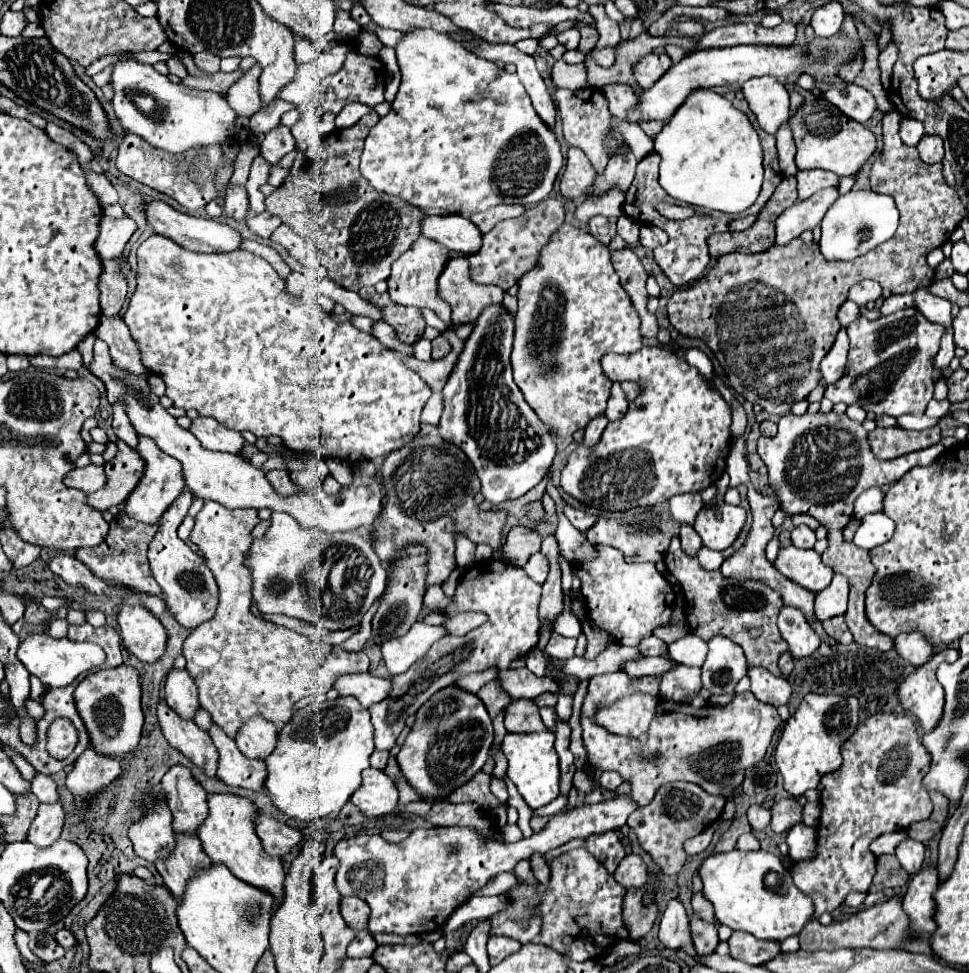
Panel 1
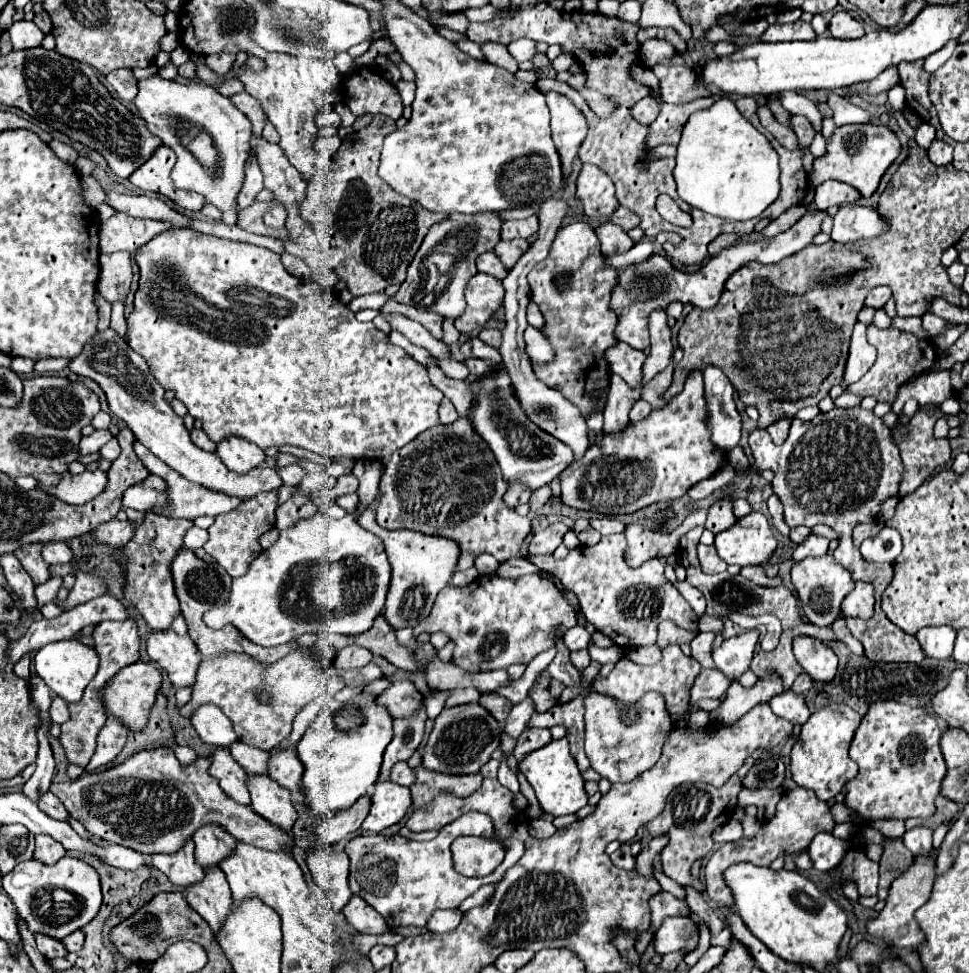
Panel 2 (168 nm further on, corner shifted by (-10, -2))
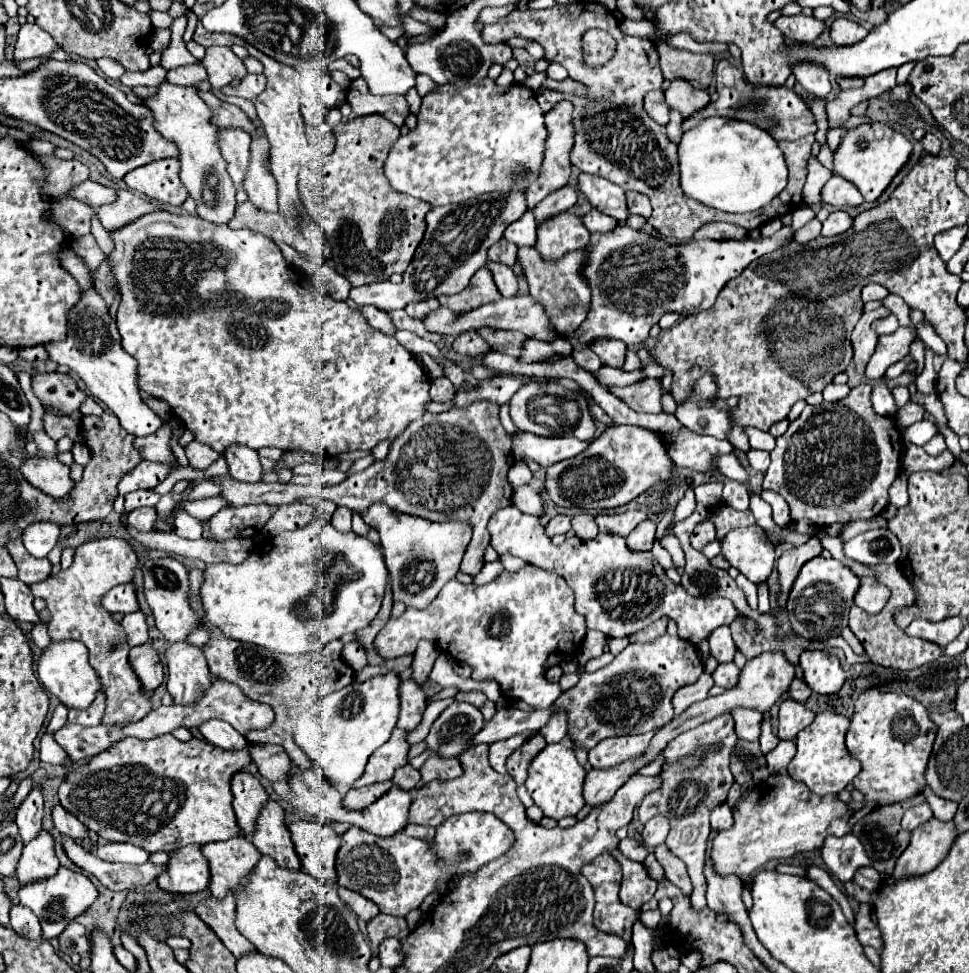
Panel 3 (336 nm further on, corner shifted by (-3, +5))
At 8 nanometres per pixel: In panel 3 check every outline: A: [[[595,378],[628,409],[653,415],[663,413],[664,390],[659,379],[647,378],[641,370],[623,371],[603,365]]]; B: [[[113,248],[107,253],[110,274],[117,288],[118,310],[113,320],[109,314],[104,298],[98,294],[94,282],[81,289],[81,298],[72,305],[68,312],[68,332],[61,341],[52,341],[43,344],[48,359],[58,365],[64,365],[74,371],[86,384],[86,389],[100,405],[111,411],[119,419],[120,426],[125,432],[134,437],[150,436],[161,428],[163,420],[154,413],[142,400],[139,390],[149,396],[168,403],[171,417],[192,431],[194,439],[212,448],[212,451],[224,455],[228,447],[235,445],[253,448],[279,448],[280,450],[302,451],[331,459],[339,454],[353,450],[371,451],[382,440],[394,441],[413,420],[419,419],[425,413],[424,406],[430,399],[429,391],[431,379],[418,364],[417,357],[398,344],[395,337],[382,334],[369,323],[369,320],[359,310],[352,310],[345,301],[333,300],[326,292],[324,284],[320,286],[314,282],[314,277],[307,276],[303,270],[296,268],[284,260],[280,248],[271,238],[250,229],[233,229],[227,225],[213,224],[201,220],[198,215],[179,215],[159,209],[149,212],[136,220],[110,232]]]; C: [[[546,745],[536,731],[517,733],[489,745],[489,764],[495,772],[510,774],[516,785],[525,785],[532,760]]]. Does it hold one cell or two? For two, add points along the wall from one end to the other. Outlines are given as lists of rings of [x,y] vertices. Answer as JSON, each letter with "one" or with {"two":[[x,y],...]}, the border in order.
{"A":{"two":[[645,378],[627,385],[612,386],[609,389]]},"B":{"two":[[115,320],[119,334],[119,343],[136,363],[136,385],[139,389]]},"C":{"two":[[537,733],[507,758],[505,763],[507,772]]}}

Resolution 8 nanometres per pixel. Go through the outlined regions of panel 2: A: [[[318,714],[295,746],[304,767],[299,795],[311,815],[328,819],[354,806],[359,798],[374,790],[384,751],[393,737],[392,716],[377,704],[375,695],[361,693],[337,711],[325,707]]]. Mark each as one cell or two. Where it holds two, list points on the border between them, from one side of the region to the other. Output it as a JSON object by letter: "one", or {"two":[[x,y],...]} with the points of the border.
{"A":"one"}

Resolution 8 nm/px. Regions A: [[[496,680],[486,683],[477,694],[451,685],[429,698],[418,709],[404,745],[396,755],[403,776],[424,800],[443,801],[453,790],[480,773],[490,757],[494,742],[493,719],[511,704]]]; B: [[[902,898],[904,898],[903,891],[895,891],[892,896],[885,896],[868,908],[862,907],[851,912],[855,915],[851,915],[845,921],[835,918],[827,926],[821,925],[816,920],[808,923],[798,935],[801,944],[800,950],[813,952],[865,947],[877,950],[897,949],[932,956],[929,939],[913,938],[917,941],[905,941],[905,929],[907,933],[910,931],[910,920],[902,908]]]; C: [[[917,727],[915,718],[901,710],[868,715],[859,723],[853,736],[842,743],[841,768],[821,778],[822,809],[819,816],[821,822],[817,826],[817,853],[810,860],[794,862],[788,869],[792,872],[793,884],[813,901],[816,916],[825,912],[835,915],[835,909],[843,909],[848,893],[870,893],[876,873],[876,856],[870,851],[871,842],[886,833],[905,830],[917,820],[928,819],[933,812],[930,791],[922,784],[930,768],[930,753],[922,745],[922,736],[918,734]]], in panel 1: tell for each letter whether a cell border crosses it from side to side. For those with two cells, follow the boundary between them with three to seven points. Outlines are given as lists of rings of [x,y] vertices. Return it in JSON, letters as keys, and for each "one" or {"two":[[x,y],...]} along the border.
{"A":{"two":[[475,694],[480,698],[486,712],[492,719]]},"B":"one","C":"one"}

